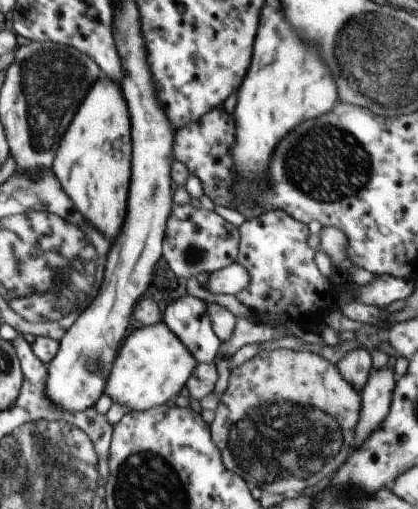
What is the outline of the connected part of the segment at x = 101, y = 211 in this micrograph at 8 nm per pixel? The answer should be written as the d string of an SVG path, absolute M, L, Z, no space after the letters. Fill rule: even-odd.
M103 76L95 81L80 103L59 144L51 171L83 217L109 239L115 239L121 233L127 213L131 149L132 123L121 86Z

